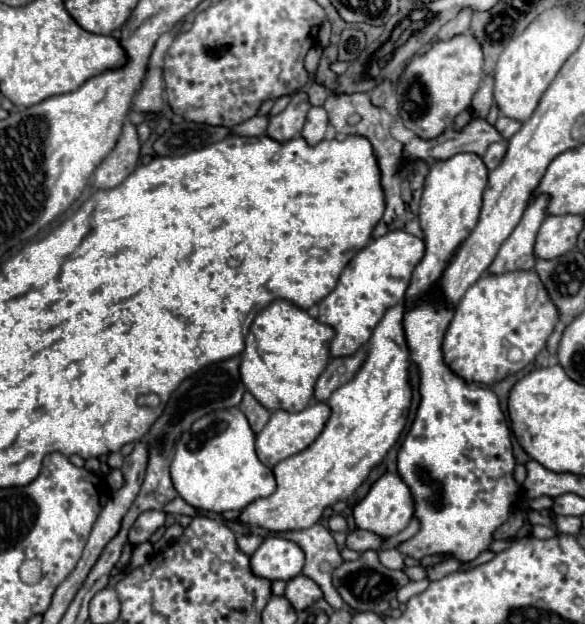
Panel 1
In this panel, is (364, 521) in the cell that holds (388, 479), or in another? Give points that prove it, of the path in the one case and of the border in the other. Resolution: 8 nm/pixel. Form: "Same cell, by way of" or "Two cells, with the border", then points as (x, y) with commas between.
Same cell, by way of (361, 516)

